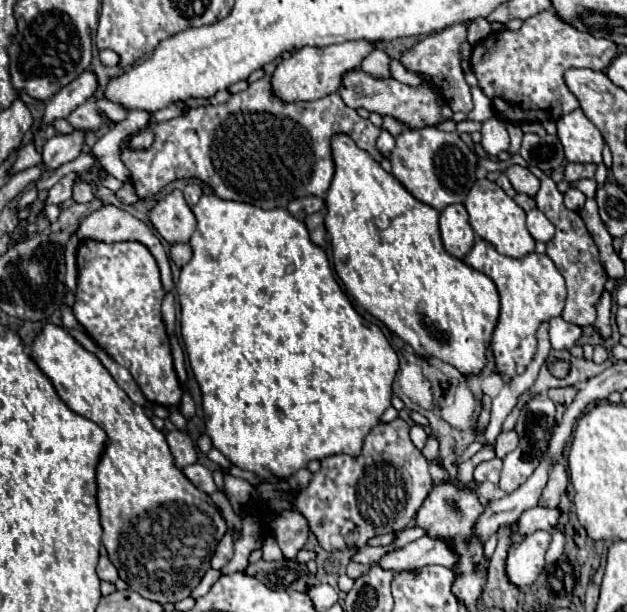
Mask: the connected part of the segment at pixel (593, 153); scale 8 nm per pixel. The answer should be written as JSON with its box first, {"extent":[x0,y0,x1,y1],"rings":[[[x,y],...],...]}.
{"extent":[556,109,604,163],"rings":[[[576,109],[564,115],[556,125],[558,125],[558,139],[564,145],[564,153],[568,161],[574,161],[574,163],[600,163],[602,161],[604,137],[588,121],[582,109]]]}

